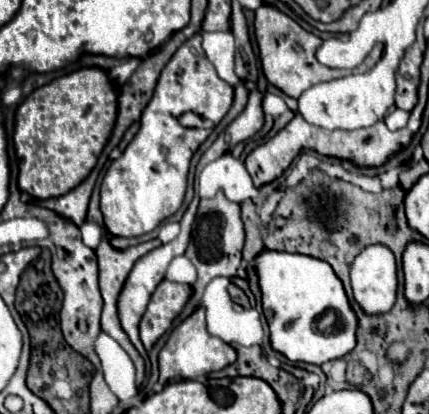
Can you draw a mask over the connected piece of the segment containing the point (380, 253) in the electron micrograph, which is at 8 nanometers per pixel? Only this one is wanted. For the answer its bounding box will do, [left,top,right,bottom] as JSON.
[351,244,397,314]

